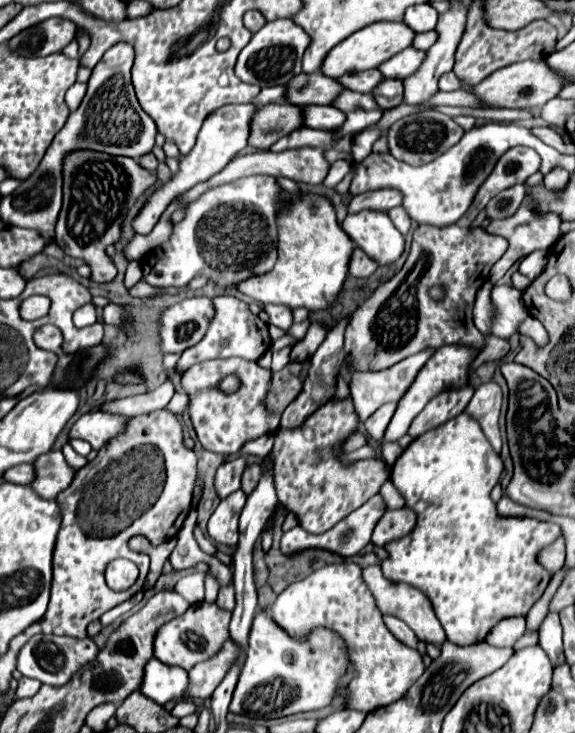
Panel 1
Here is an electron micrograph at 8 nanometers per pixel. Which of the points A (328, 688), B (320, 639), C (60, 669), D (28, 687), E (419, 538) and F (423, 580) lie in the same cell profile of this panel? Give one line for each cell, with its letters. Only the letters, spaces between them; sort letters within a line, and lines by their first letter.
A B
C
D
E F

